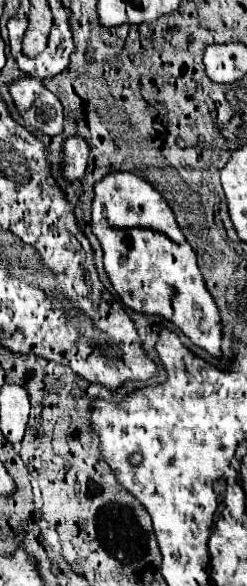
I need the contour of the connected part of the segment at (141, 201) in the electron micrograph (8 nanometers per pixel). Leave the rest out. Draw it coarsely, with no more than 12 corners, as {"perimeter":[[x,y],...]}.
{"perimeter":[[143,177],[95,183],[89,225],[127,307],[219,357],[221,317]]}

